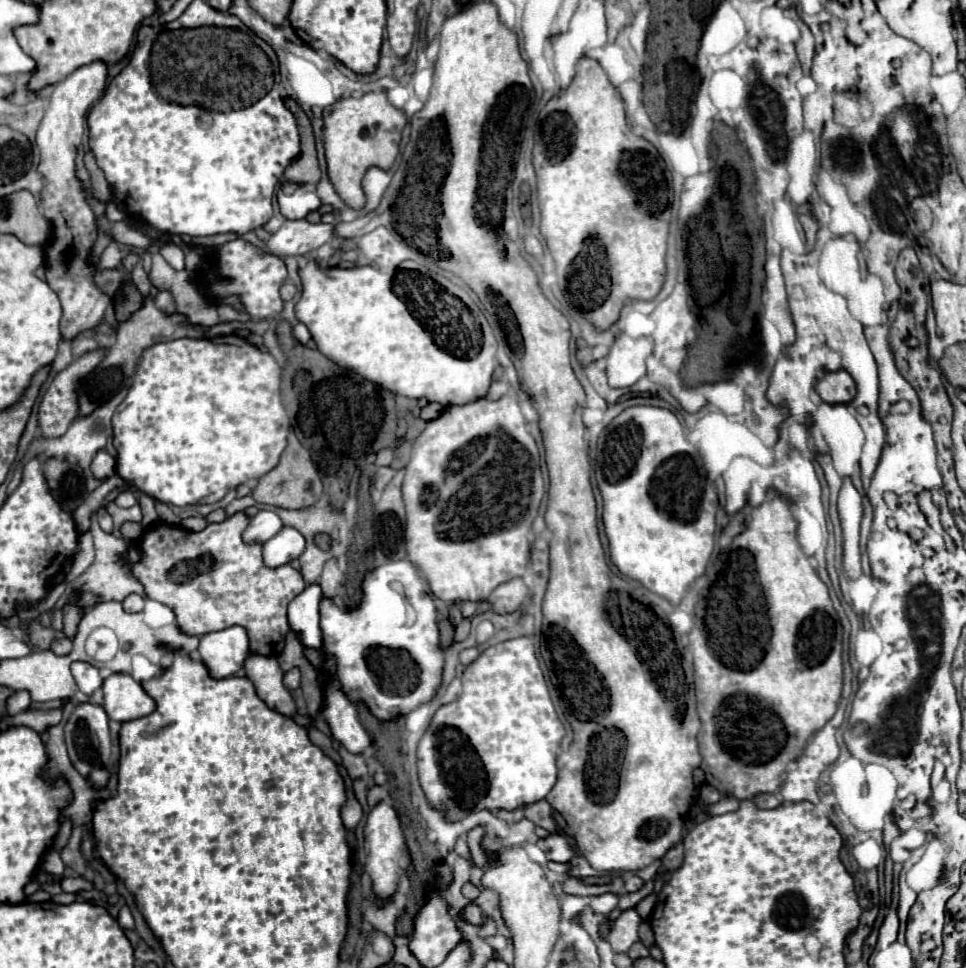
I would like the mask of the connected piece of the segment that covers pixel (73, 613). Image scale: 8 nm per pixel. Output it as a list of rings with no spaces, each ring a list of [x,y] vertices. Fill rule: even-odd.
[[[66,605],[64,607],[64,633],[68,637],[74,635],[74,627],[78,625],[78,619],[80,619],[80,609],[72,607],[72,605]]]

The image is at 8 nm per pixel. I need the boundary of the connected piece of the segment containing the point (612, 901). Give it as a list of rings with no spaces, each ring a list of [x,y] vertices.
[[[604,893],[598,897],[590,897],[590,907],[600,915],[610,915],[618,907],[618,895]]]

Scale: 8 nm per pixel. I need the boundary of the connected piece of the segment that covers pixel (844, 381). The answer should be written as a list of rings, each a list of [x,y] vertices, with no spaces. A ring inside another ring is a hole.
[[[844,371],[824,373],[824,377],[816,383],[816,393],[826,403],[850,403],[856,395],[856,383],[854,379]]]

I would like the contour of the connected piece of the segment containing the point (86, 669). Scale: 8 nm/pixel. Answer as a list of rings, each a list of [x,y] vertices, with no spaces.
[[[74,661],[72,663],[72,675],[74,675],[74,681],[76,681],[78,689],[86,695],[92,695],[102,685],[100,671],[94,665],[84,663],[84,661]]]

